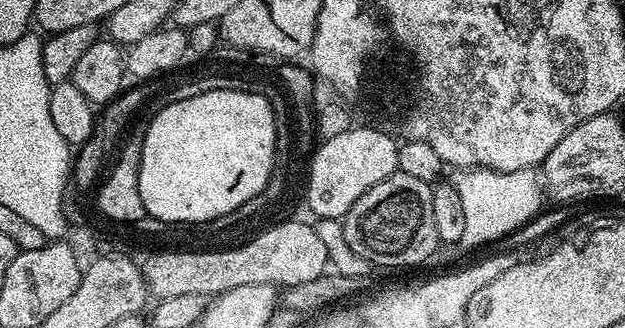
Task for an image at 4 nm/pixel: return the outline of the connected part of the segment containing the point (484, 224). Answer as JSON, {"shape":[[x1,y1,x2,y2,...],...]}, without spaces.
{"shape":[[485,167,461,169,452,176,453,188,463,200,463,237,461,243,481,247,505,239,520,230,542,210,543,183,536,170,489,171]]}

